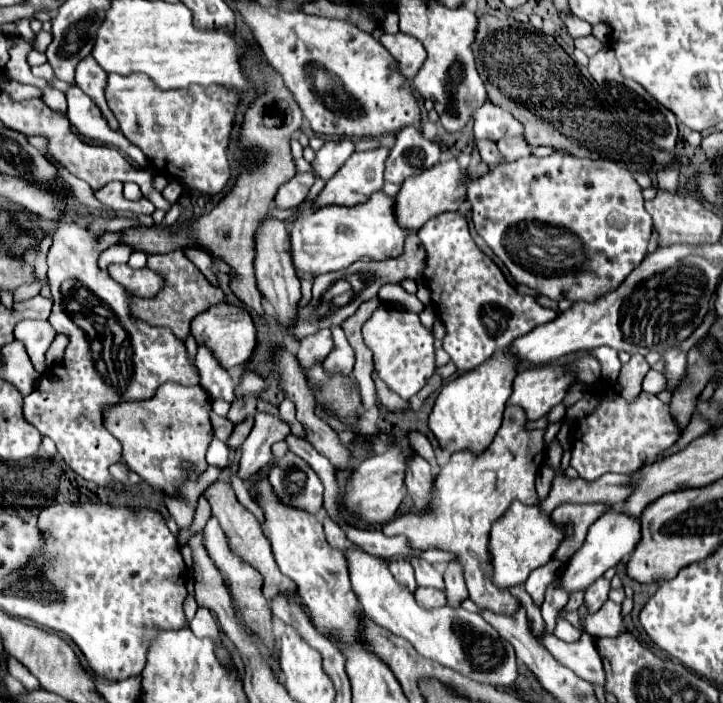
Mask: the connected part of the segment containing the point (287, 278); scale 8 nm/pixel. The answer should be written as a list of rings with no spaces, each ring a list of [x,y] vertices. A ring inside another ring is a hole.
[[[269,219],[261,227],[263,229],[255,235],[255,263],[253,263],[257,287],[259,287],[261,295],[273,305],[277,321],[283,321],[283,325],[287,325],[287,321],[291,321],[291,317],[295,317],[295,309],[301,299],[299,277],[295,273],[295,267],[293,267],[293,261],[289,255],[289,237],[287,237],[283,221]]]

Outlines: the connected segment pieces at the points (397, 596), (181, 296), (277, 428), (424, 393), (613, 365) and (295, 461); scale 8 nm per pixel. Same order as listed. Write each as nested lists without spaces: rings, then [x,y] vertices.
[[[347,549],[343,551],[343,555],[349,565],[351,585],[359,597],[359,603],[363,605],[365,615],[373,623],[409,641],[419,655],[433,659],[473,681],[485,685],[503,685],[515,679],[515,675],[511,677],[511,665],[515,671],[513,647],[505,639],[501,639],[497,631],[493,631],[493,627],[487,621],[483,621],[483,617],[479,617],[479,613],[471,613],[451,605],[425,609],[415,601],[413,593],[407,587],[399,585],[393,579],[385,561],[361,549]]]
[[[171,251],[165,255],[151,255],[147,261],[147,267],[151,267],[157,273],[163,273],[165,277],[165,285],[159,291],[159,295],[155,299],[139,299],[135,295],[131,295],[133,299],[133,309],[137,317],[143,317],[143,321],[151,323],[151,325],[163,325],[169,327],[179,339],[185,339],[189,329],[191,329],[191,321],[207,311],[211,305],[217,305],[223,301],[223,291],[213,287],[205,275],[185,257],[183,251]]]
[[[257,413],[255,425],[241,447],[243,455],[239,461],[237,477],[243,483],[247,483],[251,475],[255,475],[261,467],[265,467],[273,459],[271,445],[275,441],[283,441],[289,433],[291,433],[291,429],[283,421],[279,421],[277,417]]]
[[[435,373],[429,381],[427,381],[427,385],[417,393],[417,397],[421,399],[421,401],[425,401],[429,395],[433,395],[435,391],[439,391],[441,389],[441,377]]]
[[[599,347],[599,349],[593,349],[591,355],[599,359],[599,363],[603,367],[603,377],[609,383],[615,383],[617,377],[619,377],[619,371],[621,371],[621,363],[619,363],[619,357],[617,357],[617,351],[615,349],[607,349],[607,347]]]
[[[293,453],[273,461],[275,469],[269,473],[269,483],[277,499],[287,507],[319,515],[323,509],[323,483],[315,471]]]

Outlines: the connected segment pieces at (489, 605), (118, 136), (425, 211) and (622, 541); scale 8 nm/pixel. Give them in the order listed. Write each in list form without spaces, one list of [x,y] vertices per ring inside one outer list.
[[[509,405],[505,409],[505,419],[503,419],[501,429],[493,437],[491,445],[483,453],[479,453],[479,457],[473,455],[471,451],[457,451],[451,455],[449,463],[439,471],[437,481],[435,481],[433,507],[427,515],[423,515],[423,513],[401,515],[401,517],[391,519],[391,521],[381,525],[383,533],[405,535],[411,541],[411,545],[417,549],[437,547],[437,549],[457,553],[457,557],[463,565],[463,571],[465,571],[469,599],[475,601],[477,607],[491,609],[495,613],[515,613],[515,609],[519,607],[519,601],[511,593],[505,593],[503,589],[493,585],[493,581],[491,581],[491,567],[493,565],[491,565],[491,555],[489,555],[489,531],[491,531],[495,517],[499,517],[499,513],[503,513],[503,509],[507,509],[507,505],[511,505],[511,501],[519,499],[519,501],[527,501],[527,505],[535,505],[535,501],[539,501],[537,491],[535,491],[535,477],[543,465],[545,451],[547,451],[545,431],[543,429],[529,431],[529,429],[525,429],[525,425],[527,425],[525,411],[517,405]]]
[[[77,85],[69,87],[65,91],[65,97],[67,97],[67,105],[69,105],[67,117],[69,117],[71,125],[77,129],[77,133],[81,133],[83,137],[87,137],[91,141],[97,141],[103,145],[113,145],[113,147],[125,151],[137,165],[149,165],[147,157],[143,157],[143,153],[139,153],[139,149],[135,149],[135,145],[131,145],[131,141],[127,141],[121,131],[109,129],[107,119],[103,117],[101,109]]]
[[[455,157],[447,159],[447,161],[439,161],[431,169],[425,169],[423,173],[409,177],[403,183],[399,195],[395,197],[397,221],[409,229],[421,229],[435,215],[447,213],[447,211],[457,211],[467,195],[465,181],[467,181],[467,173]]]
[[[623,511],[605,513],[603,517],[599,517],[599,521],[595,521],[595,525],[591,525],[583,547],[567,563],[567,567],[561,575],[563,587],[569,593],[579,591],[579,589],[587,589],[587,585],[591,585],[591,581],[599,579],[609,567],[615,567],[627,555],[631,555],[639,541],[641,541],[641,519],[639,517],[633,517],[633,515],[623,513]]]

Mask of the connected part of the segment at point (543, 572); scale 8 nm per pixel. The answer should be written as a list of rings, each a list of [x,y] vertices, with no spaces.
[[[553,557],[549,563],[537,567],[535,571],[531,571],[529,579],[525,581],[525,591],[533,597],[533,601],[535,601],[537,605],[543,603],[543,595],[545,595],[547,585],[549,585],[555,577],[559,577],[559,573],[563,571],[563,567],[565,567],[565,563],[563,563],[563,561],[557,561],[557,559]]]

